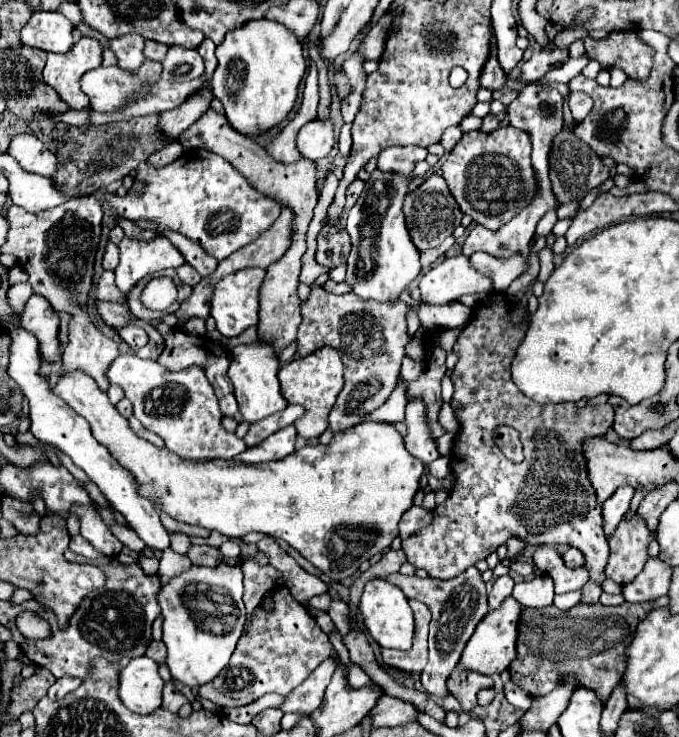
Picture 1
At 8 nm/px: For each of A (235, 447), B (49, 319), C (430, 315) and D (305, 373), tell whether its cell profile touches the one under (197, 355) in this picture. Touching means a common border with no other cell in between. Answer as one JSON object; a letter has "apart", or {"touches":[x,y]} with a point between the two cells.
{"A":{"touches":[205,376]},"B":"apart","C":"apart","D":"apart"}

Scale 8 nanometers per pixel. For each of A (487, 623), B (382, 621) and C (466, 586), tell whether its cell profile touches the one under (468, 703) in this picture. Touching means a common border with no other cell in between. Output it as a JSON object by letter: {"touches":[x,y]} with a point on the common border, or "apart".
{"A":{"touches":[473,671]},"B":"apart","C":{"touches":[448,678]}}

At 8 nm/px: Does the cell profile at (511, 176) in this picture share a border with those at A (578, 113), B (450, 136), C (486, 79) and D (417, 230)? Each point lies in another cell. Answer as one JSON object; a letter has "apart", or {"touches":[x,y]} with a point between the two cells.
{"A":"apart","B":{"touches":[457,143]},"C":"apart","D":{"touches":[451,192]}}

